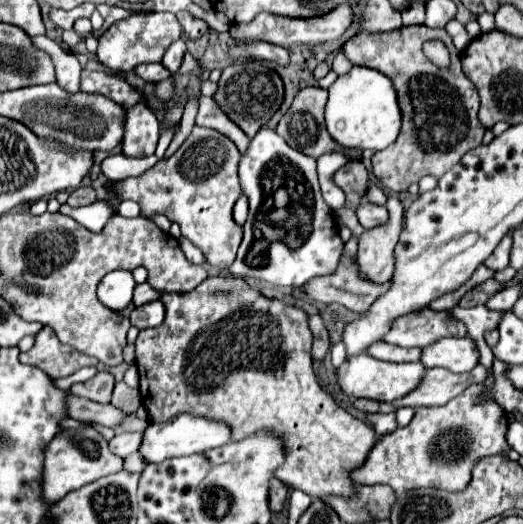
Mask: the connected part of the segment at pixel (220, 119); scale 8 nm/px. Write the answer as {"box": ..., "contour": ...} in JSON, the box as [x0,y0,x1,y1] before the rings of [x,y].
{"box":[196,97,250,153],"contour":[[[200,97],[200,111],[196,115],[196,125],[200,127],[210,127],[216,129],[220,133],[224,133],[226,137],[230,137],[236,147],[244,153],[250,139],[244,135],[244,131],[240,131],[240,127],[236,123],[232,123],[228,119],[228,115],[224,115],[224,111],[220,111],[218,103],[212,97]]]}

